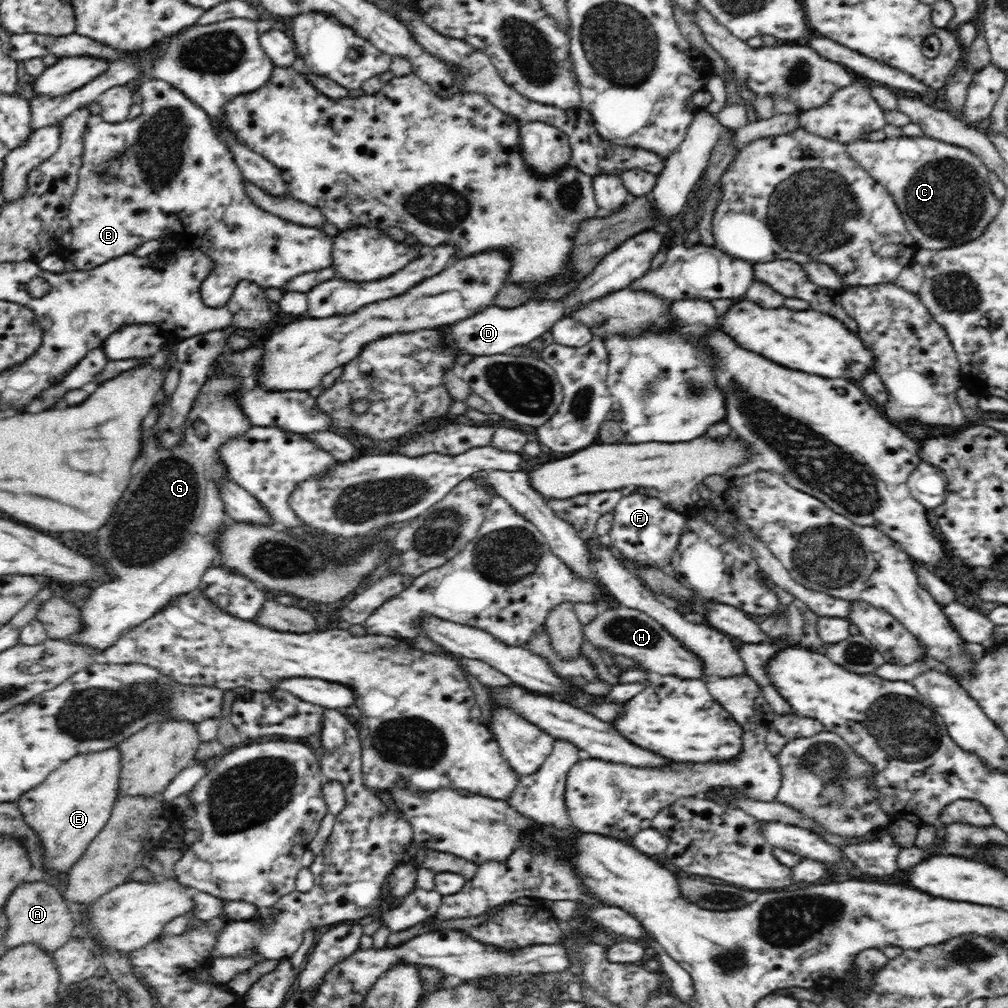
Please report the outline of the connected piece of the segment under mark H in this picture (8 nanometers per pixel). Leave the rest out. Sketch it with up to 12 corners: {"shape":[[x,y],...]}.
{"shape":[[638,609],[582,627],[599,652],[650,673],[704,679],[702,657]]}

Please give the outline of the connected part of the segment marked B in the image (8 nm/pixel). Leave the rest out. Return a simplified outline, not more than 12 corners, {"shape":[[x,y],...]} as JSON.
{"shape":[[160,80],[94,120],[64,256],[204,238],[202,301],[328,268],[262,210],[206,111]]}

